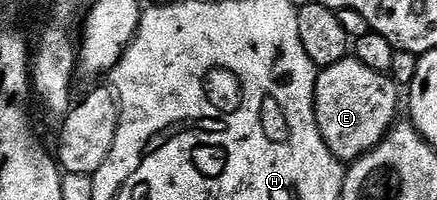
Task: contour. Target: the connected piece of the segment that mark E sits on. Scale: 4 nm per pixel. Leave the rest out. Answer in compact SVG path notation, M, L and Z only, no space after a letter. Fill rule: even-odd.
M353 56L344 58L339 64L326 66L318 73L313 107L319 124L319 132L327 144L327 148L331 148L333 155L342 164L356 162L358 158L362 158L364 154L369 154L374 150L388 136L399 118L397 91L399 91L399 86L389 74L375 72Z

